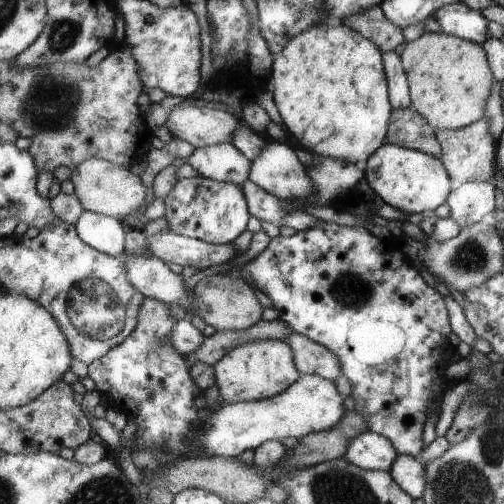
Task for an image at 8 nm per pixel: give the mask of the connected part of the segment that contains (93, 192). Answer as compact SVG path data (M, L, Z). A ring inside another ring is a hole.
M89 157L73 170L71 181L76 190L75 194L87 211L109 215L124 221L145 204L147 188L141 182L141 178L132 174L129 168L123 168L105 159Z

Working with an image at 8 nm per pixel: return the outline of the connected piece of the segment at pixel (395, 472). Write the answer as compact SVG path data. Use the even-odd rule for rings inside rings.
M399 455L390 472L414 499L421 498L427 488L426 466L414 456Z

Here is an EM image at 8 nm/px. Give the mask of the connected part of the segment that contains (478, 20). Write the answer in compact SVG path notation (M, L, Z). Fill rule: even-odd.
M465 3L443 5L423 24L426 32L445 33L479 44L490 38L488 18Z

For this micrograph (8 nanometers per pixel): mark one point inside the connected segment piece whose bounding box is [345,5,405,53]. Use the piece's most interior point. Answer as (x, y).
(374, 24)

